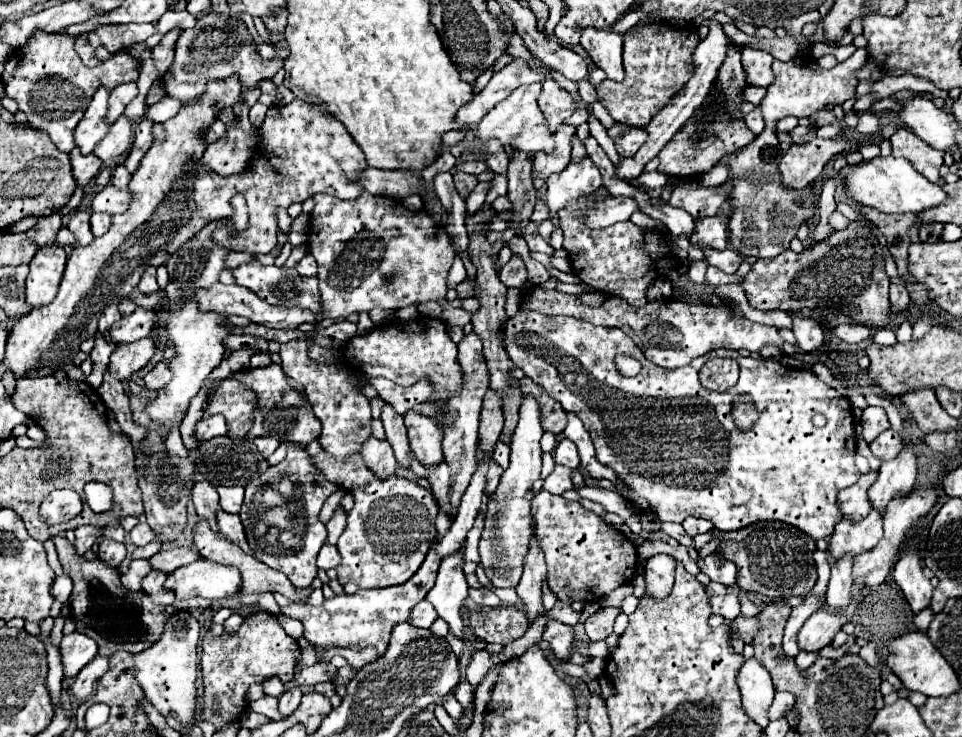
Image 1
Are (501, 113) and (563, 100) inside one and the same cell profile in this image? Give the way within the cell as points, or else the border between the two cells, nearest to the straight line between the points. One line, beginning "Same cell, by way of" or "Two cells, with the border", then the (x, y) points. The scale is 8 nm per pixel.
Two cells, with the border (542, 82), (541, 92), (538, 96), (537, 103), (539, 109), (542, 111), (542, 114), (544, 115), (548, 130), (553, 131)

